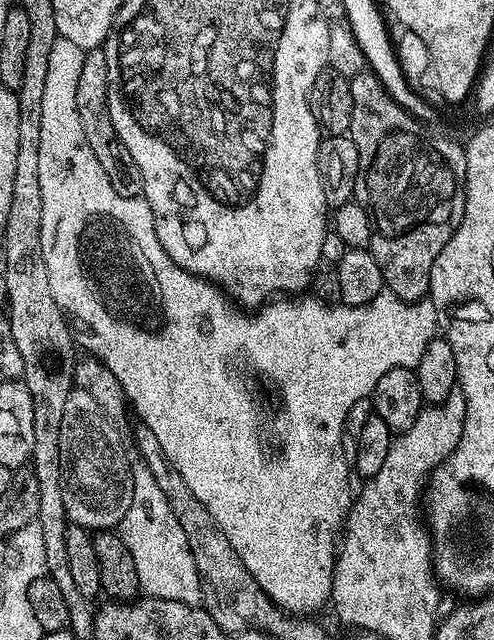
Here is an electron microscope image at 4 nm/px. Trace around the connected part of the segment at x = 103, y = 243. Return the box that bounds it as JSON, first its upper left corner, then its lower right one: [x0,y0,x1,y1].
[37,39,440,617]

